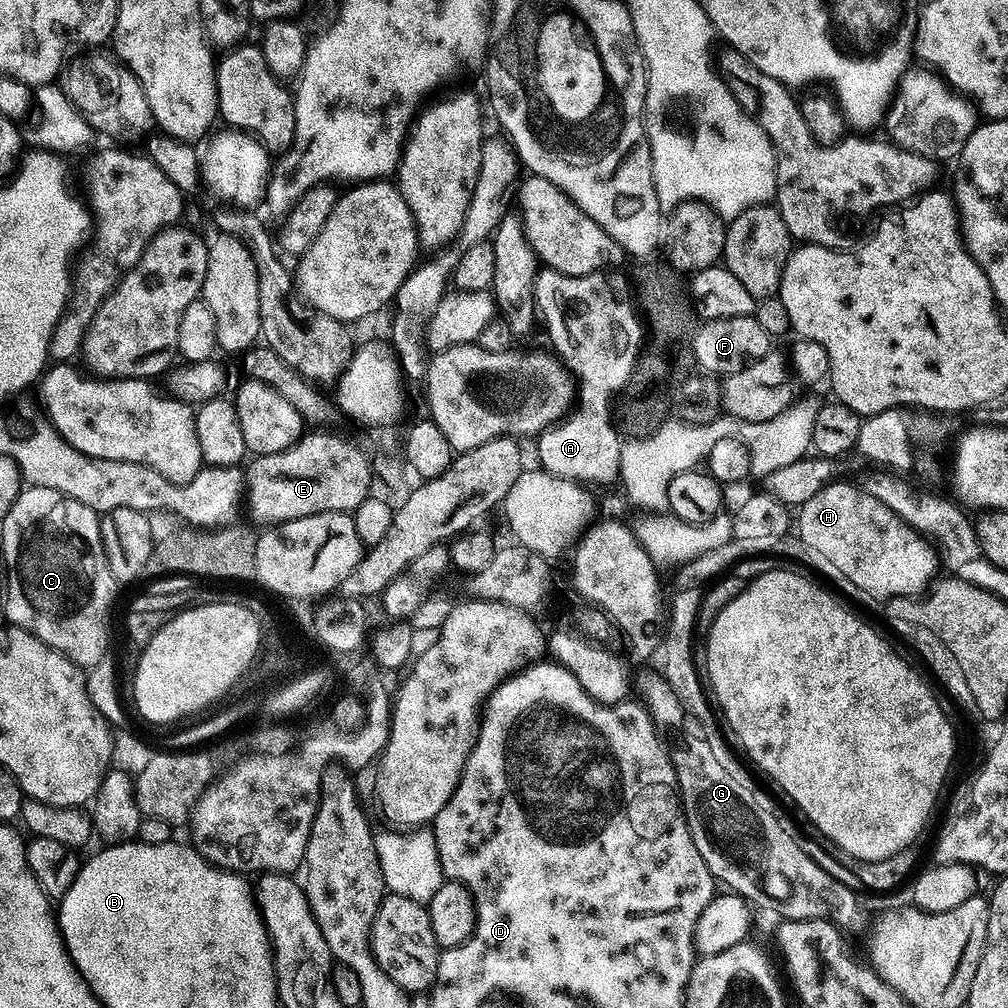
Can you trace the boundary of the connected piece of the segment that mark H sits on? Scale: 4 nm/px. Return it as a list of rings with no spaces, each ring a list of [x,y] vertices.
[[[836,483],[824,484],[809,501],[799,505],[798,535],[802,542],[818,550],[873,601],[921,595],[937,575],[935,547],[894,510],[866,494],[863,487]]]

